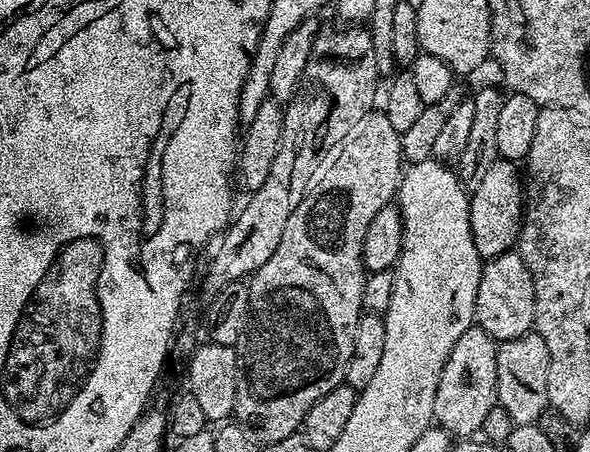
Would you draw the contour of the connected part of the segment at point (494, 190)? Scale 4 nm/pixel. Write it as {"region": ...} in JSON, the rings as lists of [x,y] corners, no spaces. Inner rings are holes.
{"region":[[[499,157],[480,185],[470,195],[470,228],[476,253],[482,260],[494,259],[511,250],[518,242],[524,210],[524,175],[517,162]]]}

